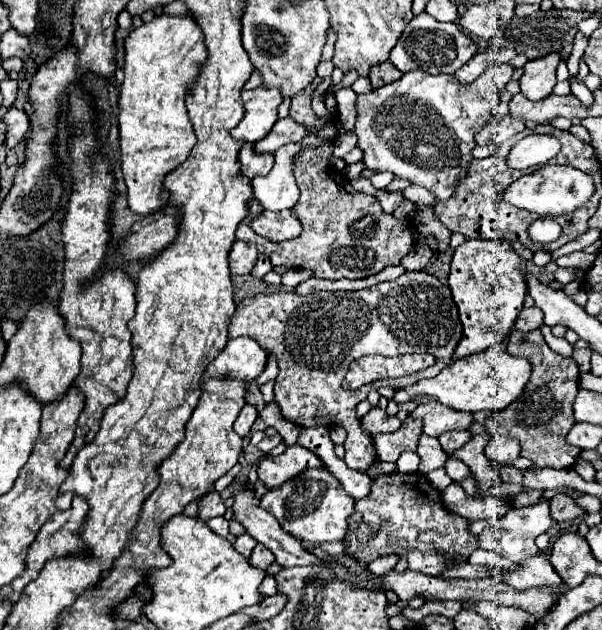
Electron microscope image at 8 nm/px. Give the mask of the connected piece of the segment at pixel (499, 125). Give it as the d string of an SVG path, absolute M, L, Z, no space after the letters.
M506 115L502 117L500 121L496 123L488 123L478 135L476 135L476 143L478 145L488 145L488 143L502 143L518 133L522 133L526 127L524 127L524 121L512 117L512 115Z

